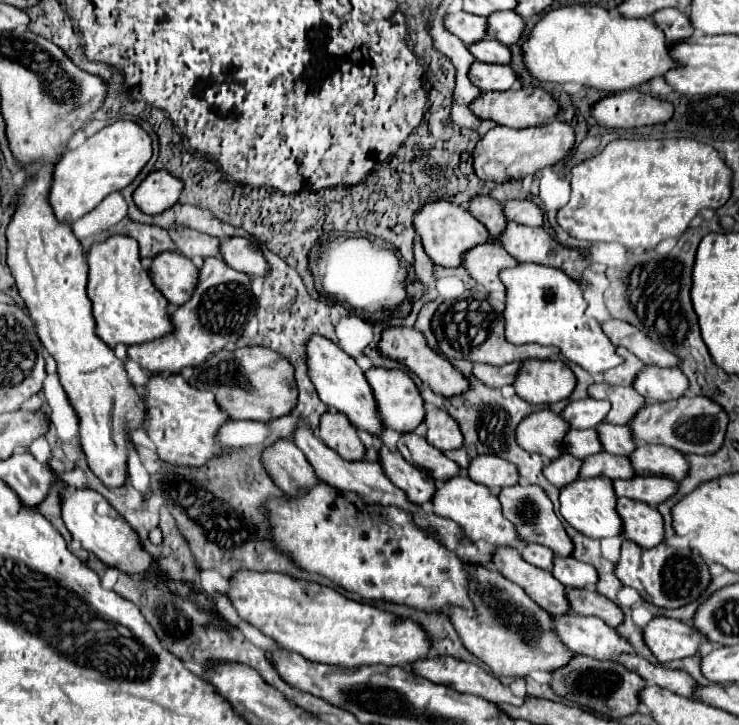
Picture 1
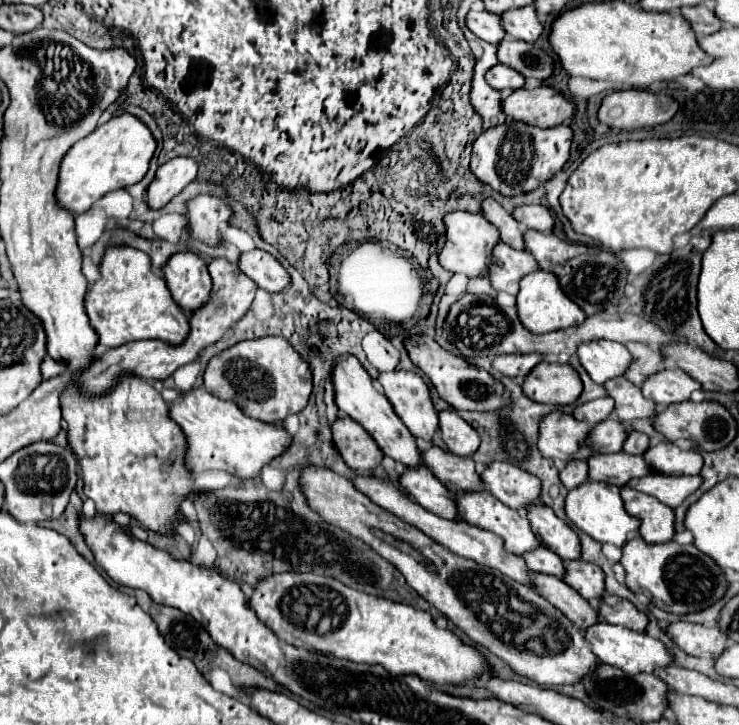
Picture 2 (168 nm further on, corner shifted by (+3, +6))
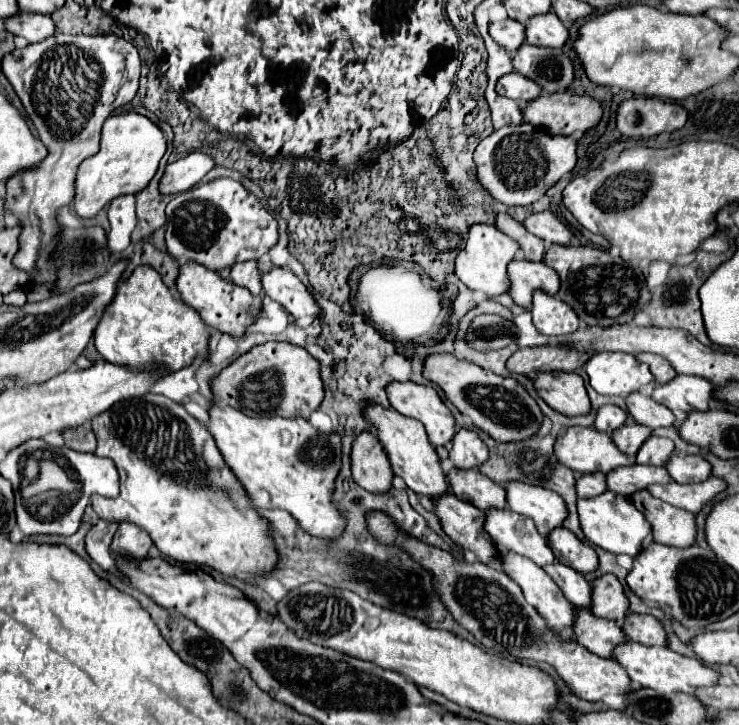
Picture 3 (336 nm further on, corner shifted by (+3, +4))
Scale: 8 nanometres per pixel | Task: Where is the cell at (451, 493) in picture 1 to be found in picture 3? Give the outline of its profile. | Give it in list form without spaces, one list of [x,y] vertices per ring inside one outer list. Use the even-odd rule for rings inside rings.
[[[488,508],[484,510],[484,516],[484,530],[498,548],[526,556],[538,566],[554,562],[554,554],[546,538],[538,534],[530,518],[520,516],[508,508]]]

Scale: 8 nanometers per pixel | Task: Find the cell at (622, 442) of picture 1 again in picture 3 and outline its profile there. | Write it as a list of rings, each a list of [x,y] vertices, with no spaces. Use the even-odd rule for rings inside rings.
[[[652,434],[650,440],[646,440],[646,444],[638,450],[636,462],[638,462],[638,464],[664,466],[672,452],[674,452],[674,442],[672,442],[672,440],[668,440],[668,438],[658,438],[658,436]]]

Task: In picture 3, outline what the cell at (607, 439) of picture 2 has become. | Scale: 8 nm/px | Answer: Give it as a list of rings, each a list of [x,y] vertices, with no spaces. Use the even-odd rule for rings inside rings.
[[[634,424],[634,426],[622,426],[622,428],[616,428],[612,432],[612,440],[614,444],[618,446],[620,452],[628,454],[628,456],[634,456],[638,452],[638,448],[644,444],[644,440],[652,434],[650,428],[646,426],[640,426],[640,424]]]

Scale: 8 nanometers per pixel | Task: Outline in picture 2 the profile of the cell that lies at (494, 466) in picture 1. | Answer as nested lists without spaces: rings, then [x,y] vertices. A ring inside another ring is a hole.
[[[508,462],[490,464],[482,474],[482,482],[502,504],[516,512],[540,502],[540,480]]]

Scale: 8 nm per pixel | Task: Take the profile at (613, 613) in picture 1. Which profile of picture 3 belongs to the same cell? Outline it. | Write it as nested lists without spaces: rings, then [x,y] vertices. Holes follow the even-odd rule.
[[[628,612],[626,622],[622,624],[622,632],[632,642],[650,644],[650,646],[666,644],[666,632],[664,632],[662,624],[654,616],[648,616],[648,614]]]

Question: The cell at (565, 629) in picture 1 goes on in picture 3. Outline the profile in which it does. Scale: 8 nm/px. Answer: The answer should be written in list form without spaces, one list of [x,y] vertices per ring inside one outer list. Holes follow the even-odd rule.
[[[624,640],[622,644],[614,646],[612,660],[622,664],[622,668],[628,670],[628,676],[630,676],[634,686],[638,684],[644,688],[652,688],[664,696],[674,694],[674,692],[694,692],[700,686],[712,686],[720,680],[718,672],[714,672],[702,660],[676,654],[668,646],[654,648],[654,646],[646,646],[646,644],[634,644],[632,640]]]

